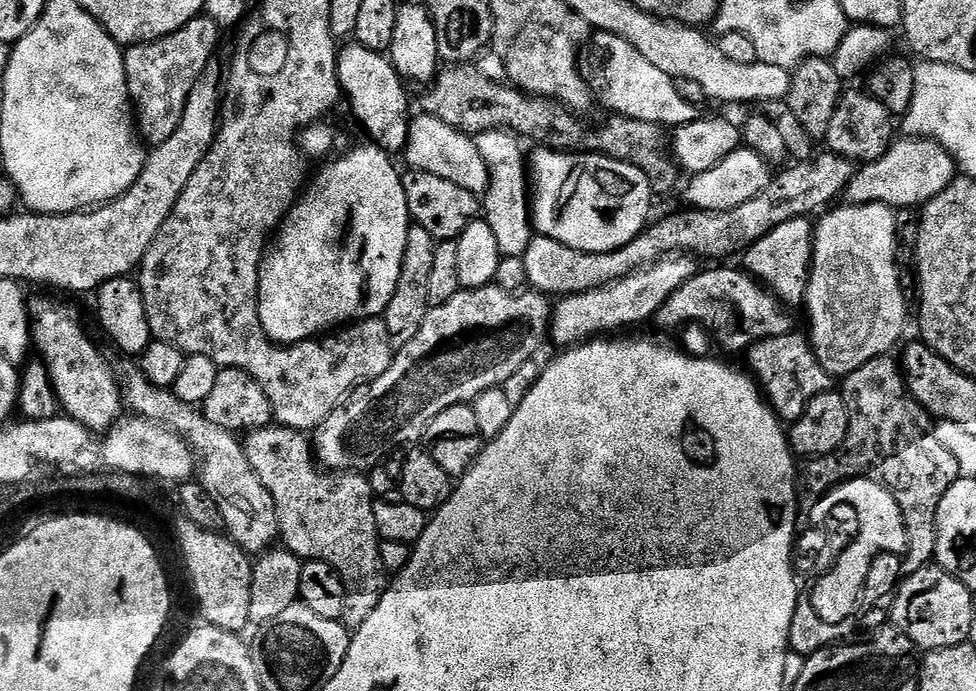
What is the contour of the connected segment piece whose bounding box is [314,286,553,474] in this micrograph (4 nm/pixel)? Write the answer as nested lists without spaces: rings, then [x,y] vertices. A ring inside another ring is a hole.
[[[495,286],[486,288],[466,288],[454,294],[454,298],[450,298],[450,302],[446,302],[437,308],[429,308],[426,318],[422,322],[422,330],[418,330],[418,334],[414,334],[414,338],[410,338],[410,342],[399,345],[398,351],[393,355],[390,370],[386,370],[386,374],[382,374],[378,378],[368,381],[367,384],[361,384],[352,389],[348,393],[345,401],[340,407],[335,408],[328,415],[319,428],[314,432],[314,455],[321,465],[329,472],[355,472],[357,474],[371,473],[371,468],[376,468],[395,448],[400,448],[403,444],[412,444],[423,437],[424,432],[428,429],[428,424],[434,422],[434,418],[438,418],[438,414],[442,414],[442,410],[450,410],[450,406],[458,406],[459,404],[471,404],[474,398],[478,398],[478,394],[482,394],[487,388],[499,388],[507,385],[507,380],[535,354],[540,348],[540,343],[546,340],[546,331],[549,329],[552,318],[553,305],[550,303],[549,297],[535,291],[524,290],[519,294],[507,292]]]

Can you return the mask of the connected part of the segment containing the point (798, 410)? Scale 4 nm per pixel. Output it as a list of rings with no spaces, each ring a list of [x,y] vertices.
[[[794,330],[790,334],[766,338],[753,344],[747,349],[747,356],[749,364],[747,367],[764,399],[785,425],[796,424],[798,418],[802,418],[808,403],[818,398],[818,394],[833,391],[834,378],[818,362],[811,339],[807,335],[799,336],[799,331]]]

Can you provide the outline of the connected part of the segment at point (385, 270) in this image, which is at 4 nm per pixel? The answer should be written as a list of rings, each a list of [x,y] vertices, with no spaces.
[[[367,143],[350,149],[345,156],[338,157],[333,164],[330,164],[331,162],[324,164],[326,166],[321,170],[316,184],[309,183],[303,189],[302,195],[293,204],[288,215],[284,217],[283,224],[280,225],[274,239],[271,241],[270,247],[267,249],[260,265],[258,303],[260,305],[260,321],[264,327],[264,333],[268,335],[269,340],[276,344],[285,346],[300,344],[303,340],[319,337],[321,334],[327,333],[329,330],[339,329],[349,322],[383,317],[386,306],[390,306],[390,298],[394,298],[394,290],[398,286],[398,278],[402,274],[402,258],[406,254],[406,234],[410,227],[406,190],[404,189],[401,169],[398,170],[392,165],[393,157],[376,147],[375,143]]]

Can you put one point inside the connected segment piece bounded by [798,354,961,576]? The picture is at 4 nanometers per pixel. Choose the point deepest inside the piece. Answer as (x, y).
(891, 439)

